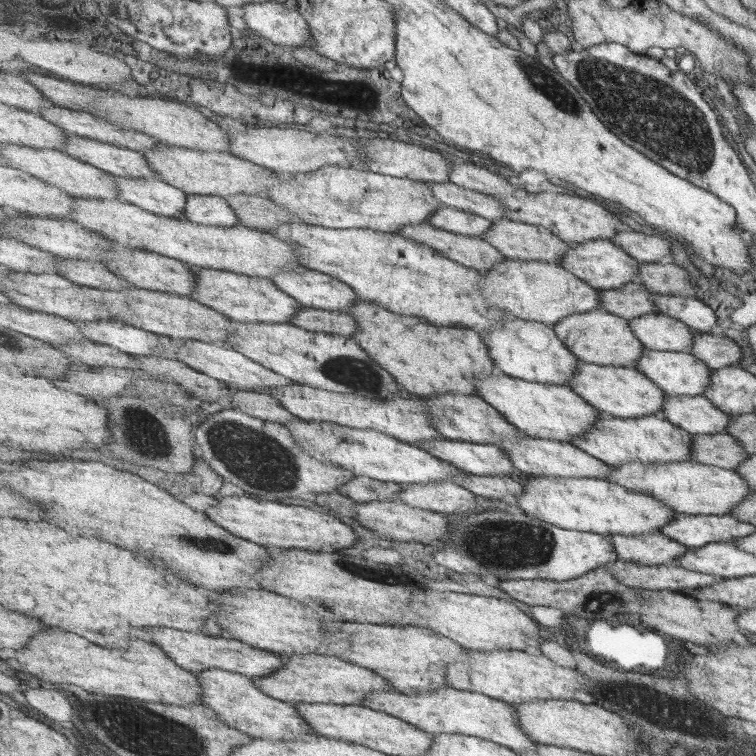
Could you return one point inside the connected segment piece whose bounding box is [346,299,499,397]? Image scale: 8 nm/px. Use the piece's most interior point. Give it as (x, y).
(429, 360)

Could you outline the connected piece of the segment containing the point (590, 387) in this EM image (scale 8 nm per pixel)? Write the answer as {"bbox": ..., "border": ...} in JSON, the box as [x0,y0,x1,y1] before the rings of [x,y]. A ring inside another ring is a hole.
{"bbox":[569,361,667,419],"border":[[[580,361],[578,374],[569,380],[569,388],[601,413],[618,418],[637,419],[662,414],[667,401],[665,392],[635,367],[603,366]]]}

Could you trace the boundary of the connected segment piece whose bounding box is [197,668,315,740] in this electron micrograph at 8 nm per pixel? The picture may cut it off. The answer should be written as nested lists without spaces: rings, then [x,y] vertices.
[[[211,668],[197,673],[204,694],[202,704],[213,709],[220,719],[229,726],[238,728],[254,737],[273,740],[295,740],[305,733],[312,732],[312,724],[308,723],[294,703],[273,698],[263,692],[254,679],[247,675]]]

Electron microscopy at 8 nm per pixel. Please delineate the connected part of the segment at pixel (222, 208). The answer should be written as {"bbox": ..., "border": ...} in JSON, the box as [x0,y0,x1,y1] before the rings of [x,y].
{"bbox":[182,195,241,227],"border":[[[189,195],[182,218],[207,226],[232,227],[241,224],[231,203],[220,195]]]}

